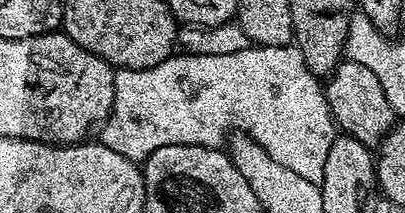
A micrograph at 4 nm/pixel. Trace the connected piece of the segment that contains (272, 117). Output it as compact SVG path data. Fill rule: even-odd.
M250 46L235 54L174 54L159 66L143 70L122 68L114 71L115 98L113 109L100 125L100 143L115 154L134 162L144 162L159 146L198 144L204 148L221 148L226 143L228 128L248 134L279 166L295 170L307 182L320 185L327 154L335 135L335 121L325 97L322 81L307 66L303 54L296 48L283 46Z

